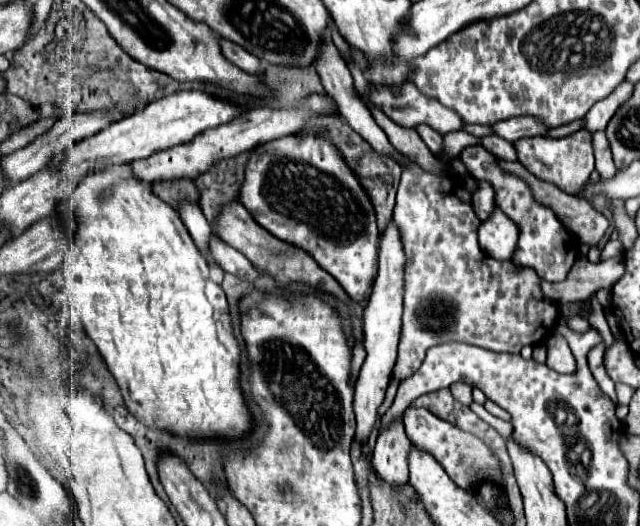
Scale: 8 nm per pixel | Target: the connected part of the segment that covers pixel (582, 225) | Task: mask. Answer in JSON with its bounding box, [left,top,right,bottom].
[499,160,610,246]

